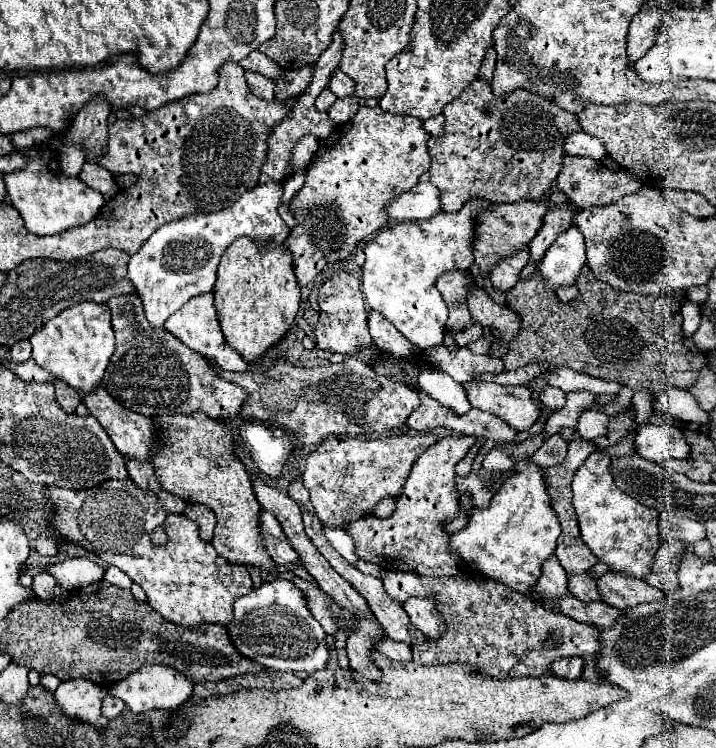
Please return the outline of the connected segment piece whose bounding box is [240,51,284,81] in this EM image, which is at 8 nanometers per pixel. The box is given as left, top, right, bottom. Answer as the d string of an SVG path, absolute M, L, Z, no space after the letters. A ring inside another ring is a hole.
M260 51L250 53L244 61L240 61L240 65L242 65L246 71L254 71L254 73L260 73L260 75L264 75L264 77L270 77L272 81L278 81L278 77L284 75L284 69L282 69L278 63L270 61L270 57L266 57L266 55L260 53Z

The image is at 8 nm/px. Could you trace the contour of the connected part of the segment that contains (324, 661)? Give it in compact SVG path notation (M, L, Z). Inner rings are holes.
M274 579L252 589L234 605L234 623L228 633L236 649L252 661L258 661L274 671L316 673L326 669L330 661L330 647L326 631L312 617L304 593L286 579Z

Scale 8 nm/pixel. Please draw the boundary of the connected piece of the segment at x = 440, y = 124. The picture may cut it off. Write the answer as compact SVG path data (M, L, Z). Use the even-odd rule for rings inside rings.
M436 115L436 117L432 117L432 119L426 119L426 121L424 121L424 129L426 129L426 133L428 133L430 137L438 139L438 137L444 133L444 117L442 117L442 115Z

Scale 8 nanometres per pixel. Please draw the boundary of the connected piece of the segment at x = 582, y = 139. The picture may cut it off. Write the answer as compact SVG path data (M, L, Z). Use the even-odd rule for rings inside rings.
M582 131L568 135L568 139L562 145L564 155L576 155L576 157L590 157L590 159L600 159L606 155L604 145L600 139L594 139Z

